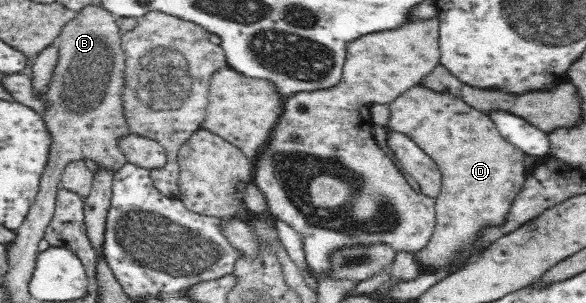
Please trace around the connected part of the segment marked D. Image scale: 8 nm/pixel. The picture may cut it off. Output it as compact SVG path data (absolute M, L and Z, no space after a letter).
M418 85L386 106L390 110L386 128L410 136L437 163L441 173L441 190L438 197L435 197L436 227L428 245L415 254L415 262L425 271L440 271L440 267L463 259L464 264L458 264L455 269L460 271L466 263L480 255L480 250L476 250L480 229L506 223L506 215L527 176L523 164L525 153L502 137L488 114L466 105L456 96L434 92Z

